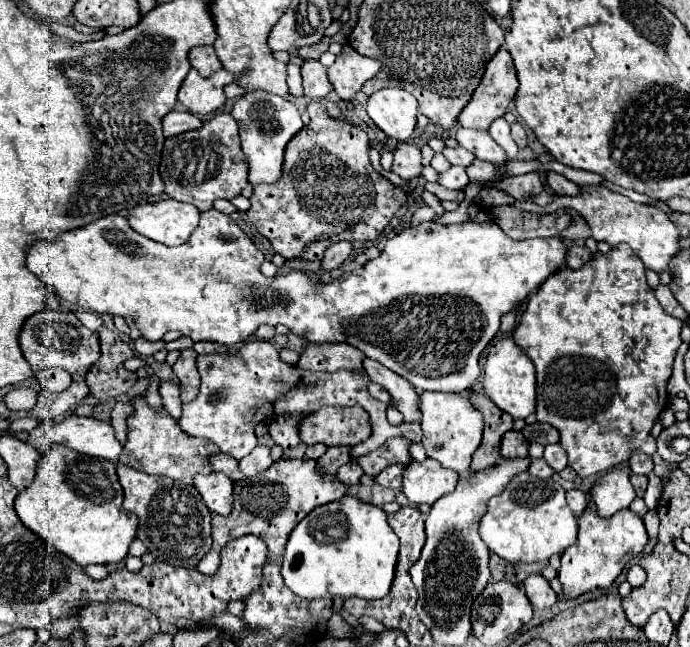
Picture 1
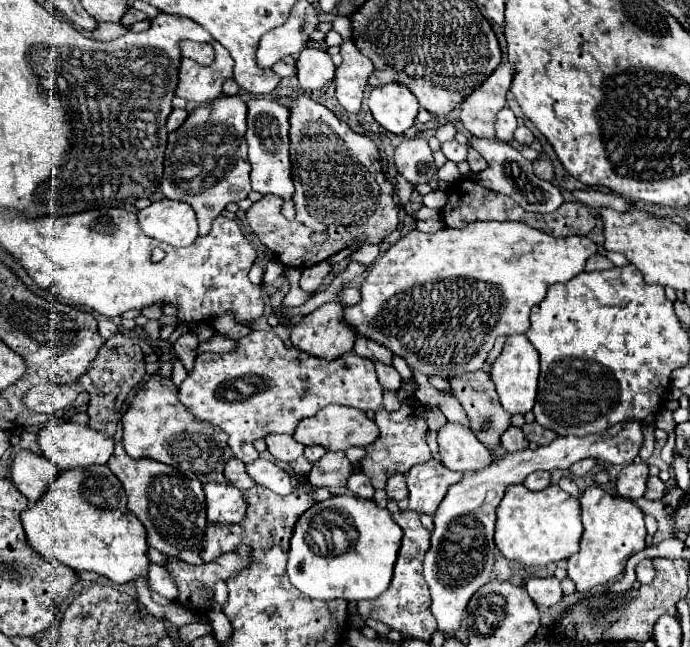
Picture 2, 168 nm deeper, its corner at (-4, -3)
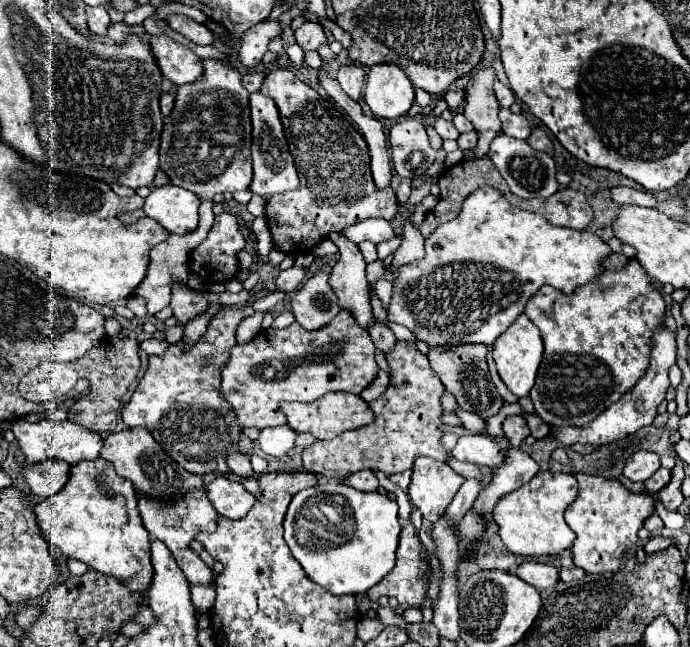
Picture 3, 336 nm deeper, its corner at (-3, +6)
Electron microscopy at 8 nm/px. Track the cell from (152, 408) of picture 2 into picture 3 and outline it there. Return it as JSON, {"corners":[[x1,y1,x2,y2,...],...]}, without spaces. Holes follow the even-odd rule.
{"corners":[[220,308,210,320,208,334,190,348,184,348,184,342,178,342,168,346,162,356,150,356,148,370,122,410,122,420,128,428,148,428,162,448,170,450,174,446,184,446,184,468,192,474,214,470,228,472,226,456,238,452,240,424,232,406,222,398,220,372,230,358,230,348,236,344,234,336,240,320,252,312,252,308]]}

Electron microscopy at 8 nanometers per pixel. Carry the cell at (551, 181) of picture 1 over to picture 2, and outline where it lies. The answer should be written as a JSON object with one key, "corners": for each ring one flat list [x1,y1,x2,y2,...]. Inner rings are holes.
{"corners":[[573,191,573,197,581,203,585,203,585,207,589,209,603,209,603,207,611,207,615,211,625,211,629,207,629,203,625,199,619,199,615,195,605,195,599,191]]}

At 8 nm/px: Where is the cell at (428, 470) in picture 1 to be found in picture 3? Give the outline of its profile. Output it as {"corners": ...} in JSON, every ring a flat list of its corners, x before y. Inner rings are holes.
{"corners":[[418,458,414,462,408,496,410,502,420,508,422,516,434,522,434,518,440,518,444,514,450,498,454,498,462,482,464,478,456,474,446,462]]}

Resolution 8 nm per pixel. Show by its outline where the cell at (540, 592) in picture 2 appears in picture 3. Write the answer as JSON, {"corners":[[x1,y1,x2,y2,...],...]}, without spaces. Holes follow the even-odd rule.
{"corners":[[540,562,520,564,518,570,516,570,516,576,522,578,524,582,528,582,530,586,534,586,536,590,552,588,558,582,558,570,554,566,540,564]]}

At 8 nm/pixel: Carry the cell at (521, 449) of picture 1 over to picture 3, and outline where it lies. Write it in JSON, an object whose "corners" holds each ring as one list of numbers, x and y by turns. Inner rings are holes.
{"corners":[[508,416,502,424,502,430,510,440,510,446,520,446,520,442,530,434,526,420,522,416]]}

